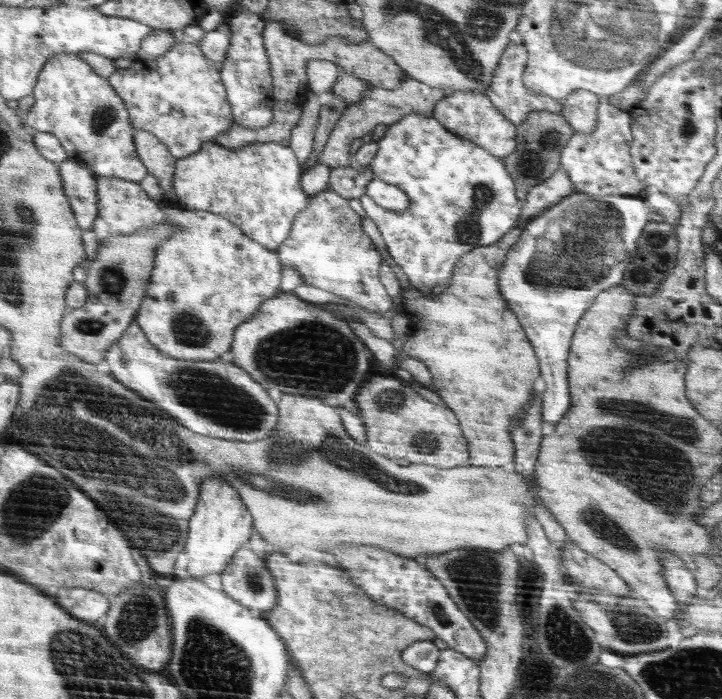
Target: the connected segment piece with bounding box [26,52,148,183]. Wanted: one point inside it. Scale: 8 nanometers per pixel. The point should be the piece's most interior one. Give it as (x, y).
(75, 102)

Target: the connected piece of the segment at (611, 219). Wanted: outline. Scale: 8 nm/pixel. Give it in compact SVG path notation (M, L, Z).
M574 192L570 197L564 197L557 202L550 210L547 209L536 218L529 220L520 230L522 233L519 242L514 244L505 258L500 268L501 294L516 314L520 312L518 320L522 322L522 326L526 326L526 334L530 334L530 342L534 342L538 358L542 358L544 382L540 380L540 386L542 386L543 400L541 417L544 422L555 425L572 406L568 361L577 326L602 291L620 285L624 279L626 265L636 256L636 241L648 223L650 223L648 203L640 200L640 196L595 197Z

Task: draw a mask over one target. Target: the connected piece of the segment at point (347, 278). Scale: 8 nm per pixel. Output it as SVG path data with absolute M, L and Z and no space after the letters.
M327 188L309 197L309 206L293 222L289 239L276 249L281 266L294 268L304 283L351 300L372 313L383 313L395 300L380 283L382 256L360 228L360 215L352 211L349 199Z

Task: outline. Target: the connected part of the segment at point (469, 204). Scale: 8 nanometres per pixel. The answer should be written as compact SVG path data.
M409 114L408 117L404 117L394 125L390 125L384 136L376 142L378 145L377 156L373 158L373 162L367 167L374 173L374 177L387 182L388 184L397 186L400 190L403 190L410 199L408 209L404 212L388 211L378 206L370 196L364 194L359 199L362 204L362 208L368 218L375 223L384 242L388 248L389 256L392 260L402 269L402 272L406 274L408 282L412 287L418 290L424 290L426 292L438 291L444 288L446 280L452 276L452 270L455 270L454 264L465 257L467 253L472 251L472 248L478 249L482 246L491 246L496 242L501 241L502 237L508 233L508 230L512 230L516 227L518 222L518 216L520 216L520 202L518 202L517 194L514 194L514 183L512 182L512 175L507 170L503 159L498 158L496 155L490 154L485 147L478 146L477 143L470 142L469 139L462 138L460 135L454 134L446 126L437 121L433 116L423 114Z

